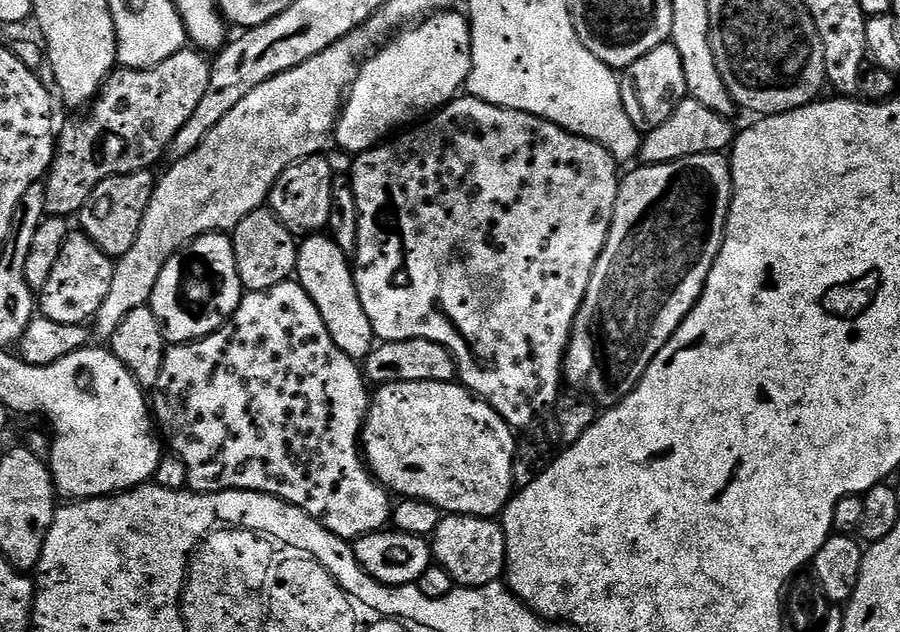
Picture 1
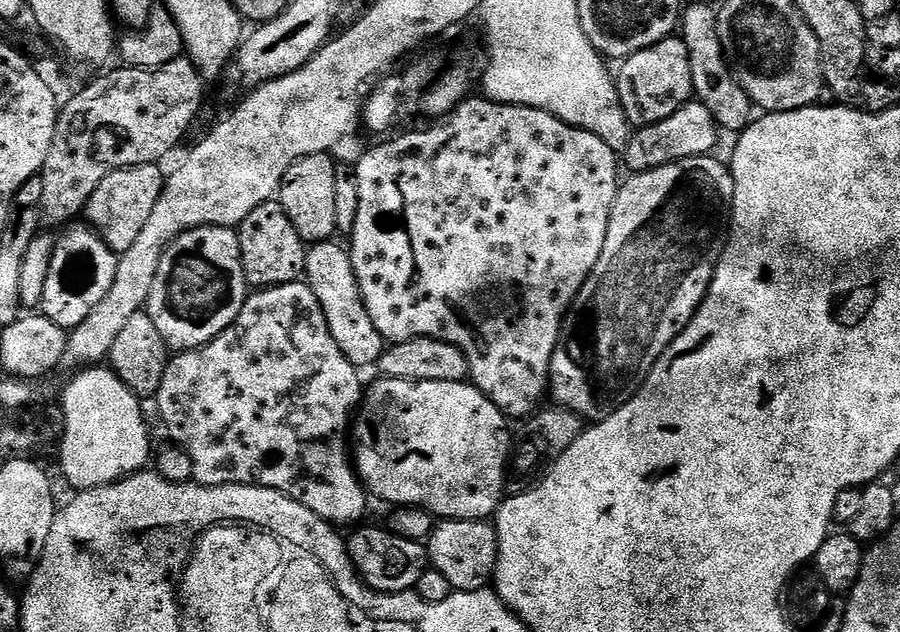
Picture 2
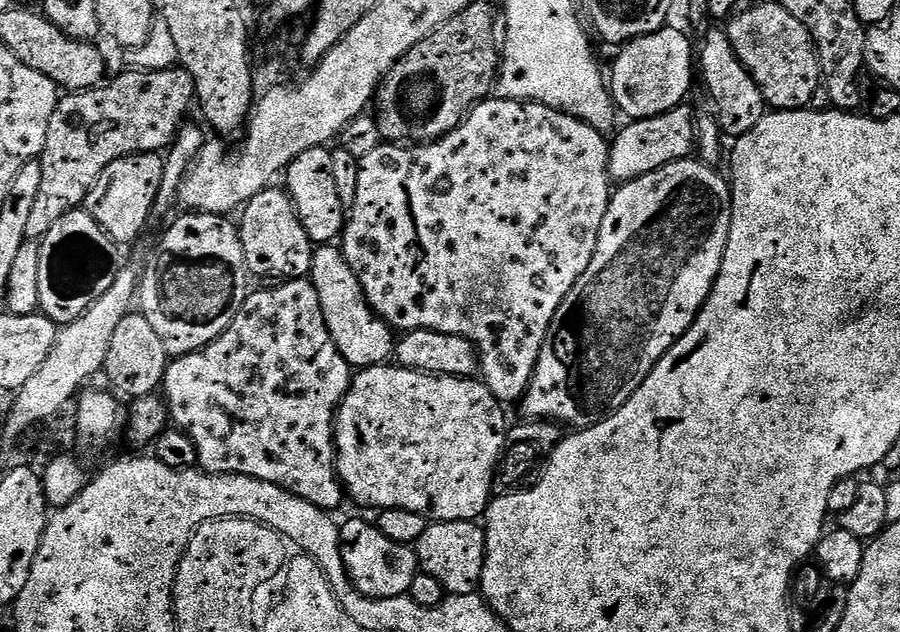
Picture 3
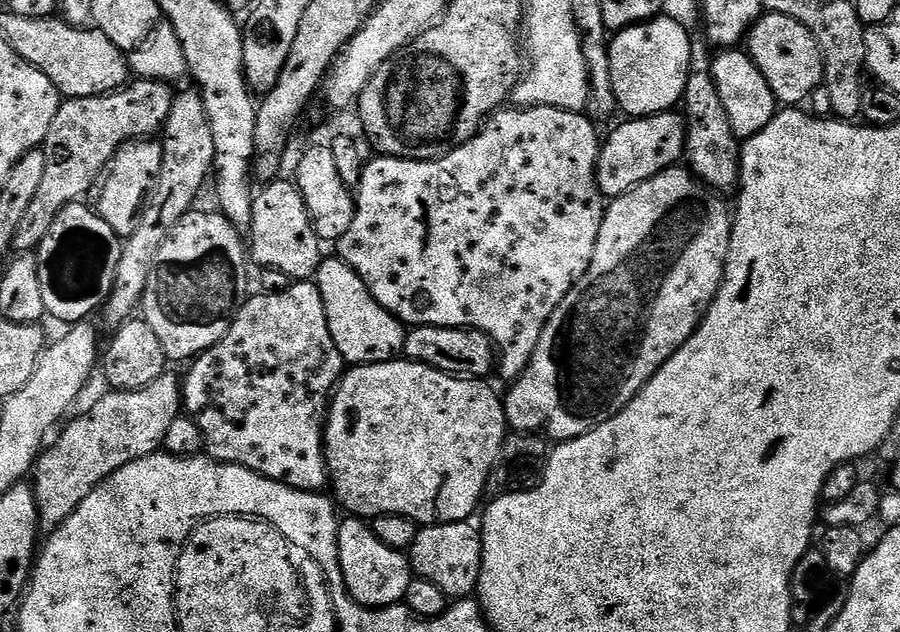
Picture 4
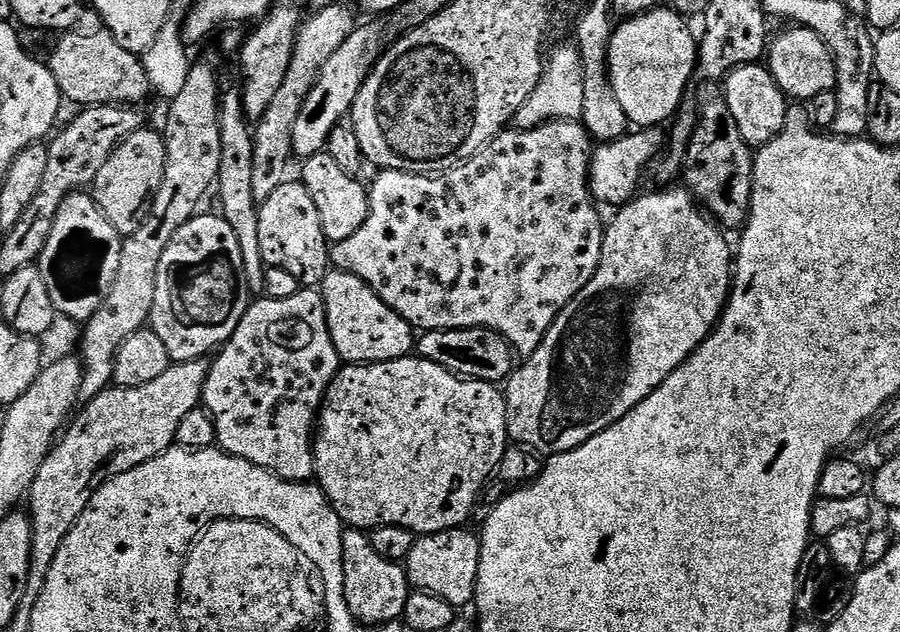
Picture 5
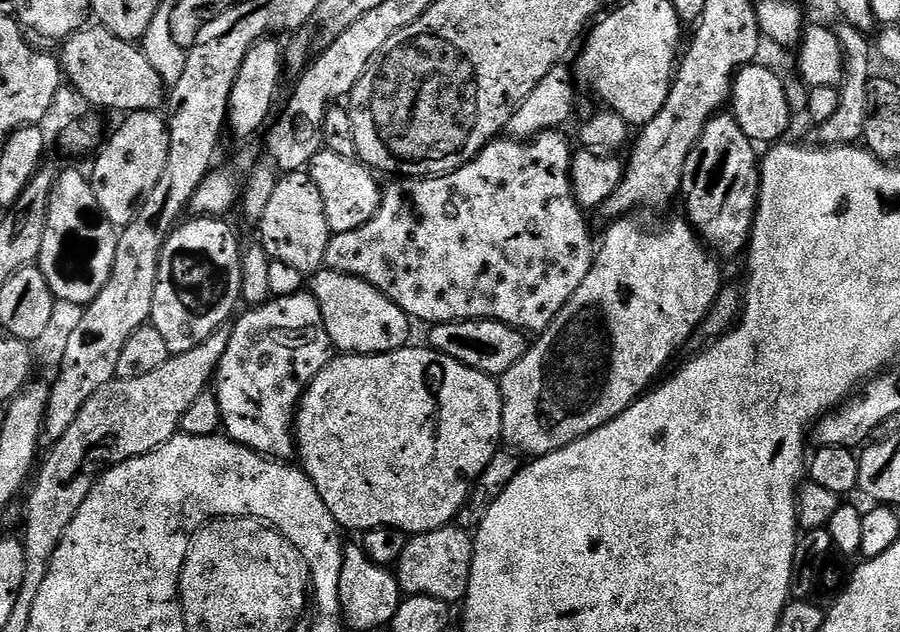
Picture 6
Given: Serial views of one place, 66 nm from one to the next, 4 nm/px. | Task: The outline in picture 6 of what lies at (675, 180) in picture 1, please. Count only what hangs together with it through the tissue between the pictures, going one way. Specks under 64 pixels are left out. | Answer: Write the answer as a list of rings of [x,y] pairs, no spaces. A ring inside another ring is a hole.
[[[620,218],[609,223],[612,225],[608,228],[608,237],[605,238],[604,245],[601,248],[599,245],[595,253],[590,274],[586,274],[586,282],[578,286],[574,298],[570,298],[567,306],[556,315],[548,331],[537,339],[540,341],[537,344],[535,341],[525,356],[517,364],[510,366],[505,376],[499,377],[498,383],[502,394],[502,440],[509,449],[525,457],[526,455],[528,458],[549,456],[552,452],[570,446],[575,440],[581,440],[582,437],[590,435],[594,430],[606,426],[614,418],[621,416],[634,401],[653,387],[652,379],[667,366],[672,352],[678,351],[695,332],[698,332],[708,316],[708,311],[716,304],[722,287],[720,268],[716,265],[717,257],[710,254],[704,241],[697,235],[695,228],[688,220],[681,218],[681,220],[672,220],[669,224],[662,225],[661,228],[647,228],[646,225],[639,224],[638,221],[632,219],[636,218]]]

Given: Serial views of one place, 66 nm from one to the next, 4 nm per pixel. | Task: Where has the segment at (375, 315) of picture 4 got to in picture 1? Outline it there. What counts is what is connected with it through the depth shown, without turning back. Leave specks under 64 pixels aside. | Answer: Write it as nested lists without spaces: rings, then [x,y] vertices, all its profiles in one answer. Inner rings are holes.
[[[330,238],[305,239],[298,248],[298,282],[318,306],[318,314],[322,314],[322,318],[326,322],[326,330],[330,330],[338,350],[346,353],[351,360],[357,362],[367,360],[374,347],[374,337],[370,326],[370,318],[366,318],[366,314],[362,310],[362,302],[356,296],[356,277],[350,271],[349,257],[342,254],[339,246]]]

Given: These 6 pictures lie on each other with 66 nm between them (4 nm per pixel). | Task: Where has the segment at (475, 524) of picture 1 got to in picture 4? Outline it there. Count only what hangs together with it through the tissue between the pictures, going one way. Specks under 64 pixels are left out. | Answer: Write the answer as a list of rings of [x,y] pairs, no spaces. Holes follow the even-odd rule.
[[[468,520],[421,527],[410,549],[412,571],[421,580],[434,582],[450,598],[468,598],[479,589],[482,570],[481,529]]]

